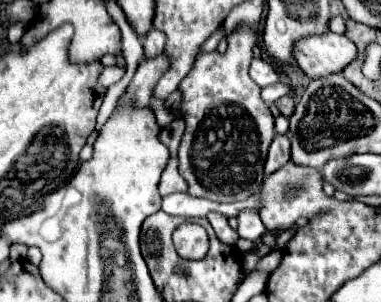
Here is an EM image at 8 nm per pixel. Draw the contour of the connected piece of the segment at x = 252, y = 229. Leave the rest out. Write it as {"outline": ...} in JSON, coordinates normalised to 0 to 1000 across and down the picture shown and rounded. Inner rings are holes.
{"outline":[[[643,702],[627,715],[627,762],[633,788],[648,788],[648,795],[675,795],[690,768],[696,768],[696,748],[685,735],[685,722],[664,702]]]}

